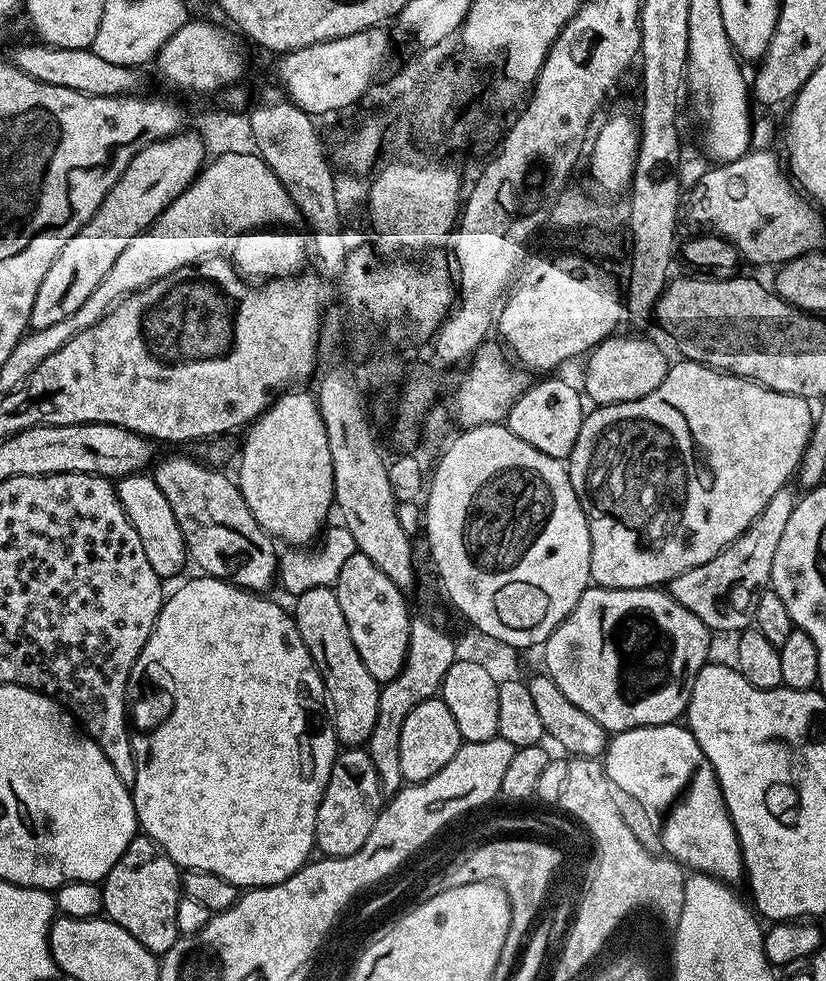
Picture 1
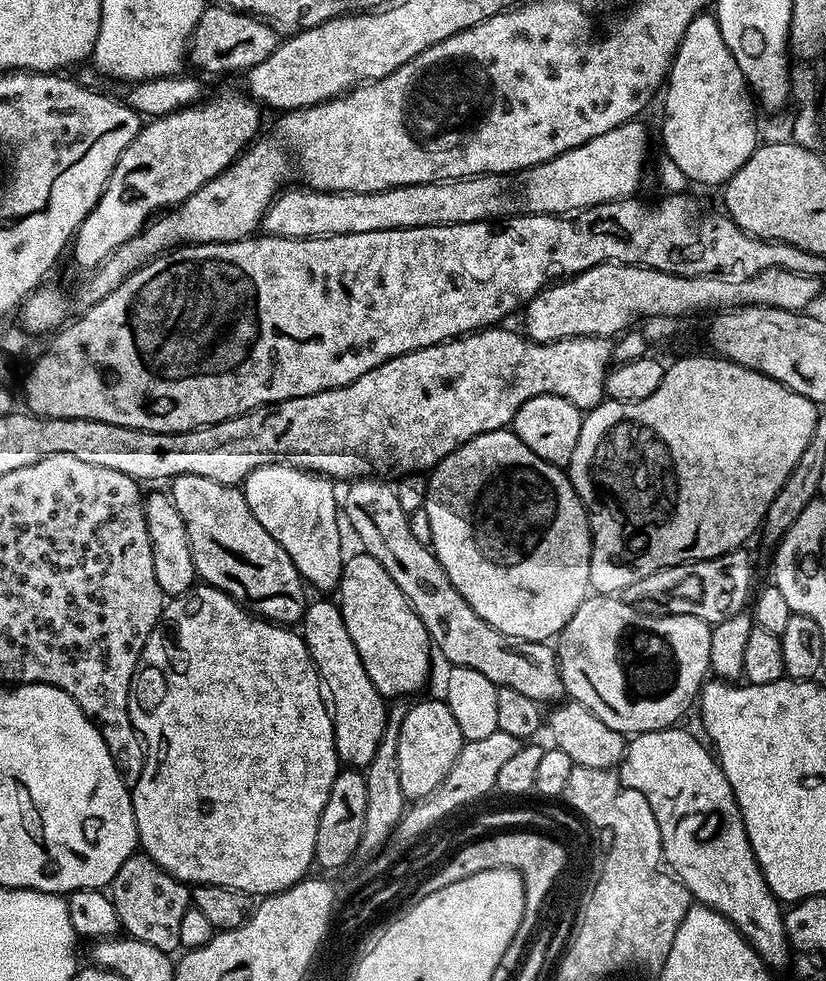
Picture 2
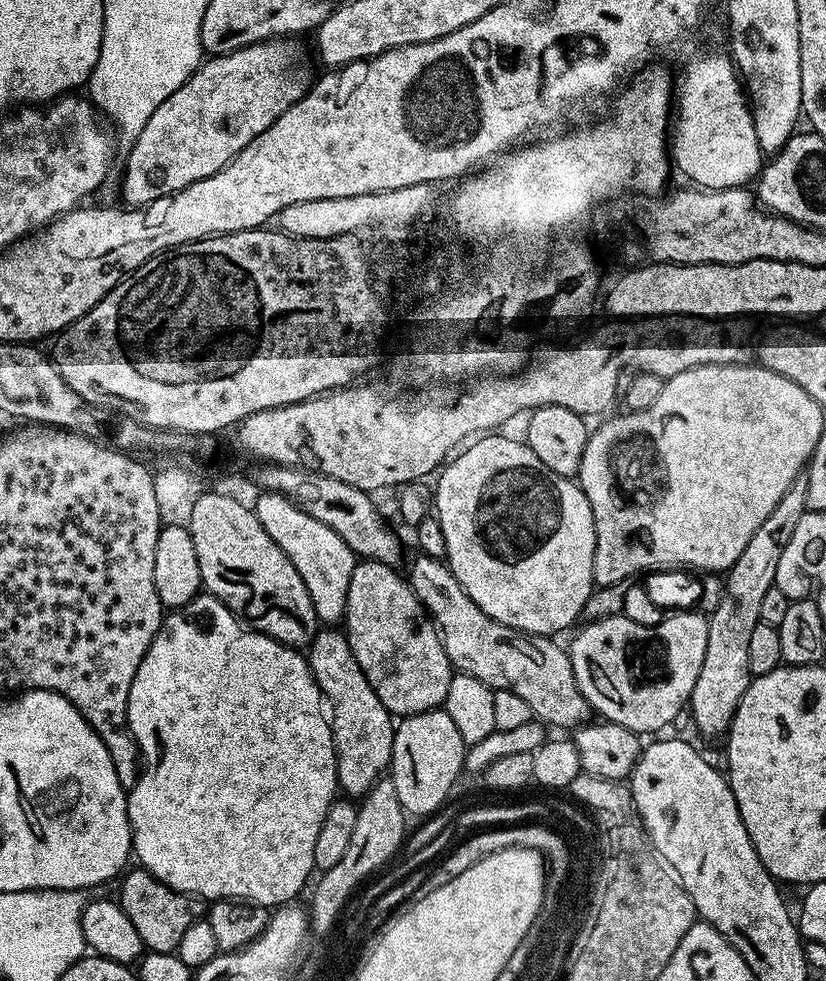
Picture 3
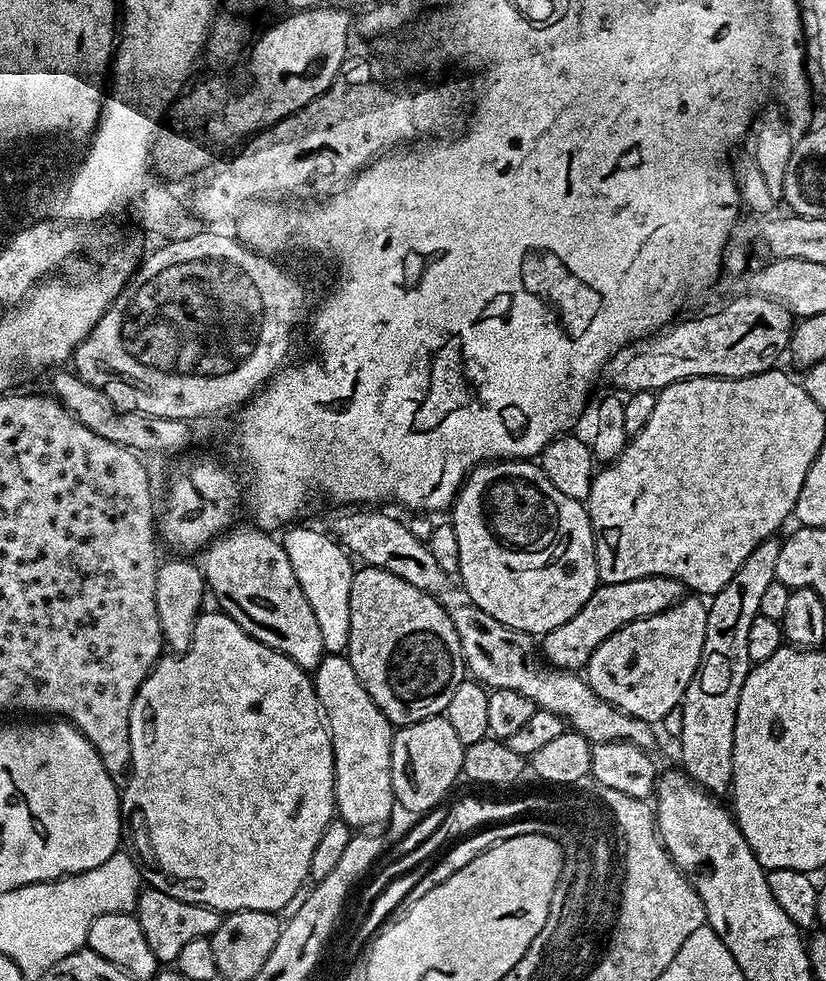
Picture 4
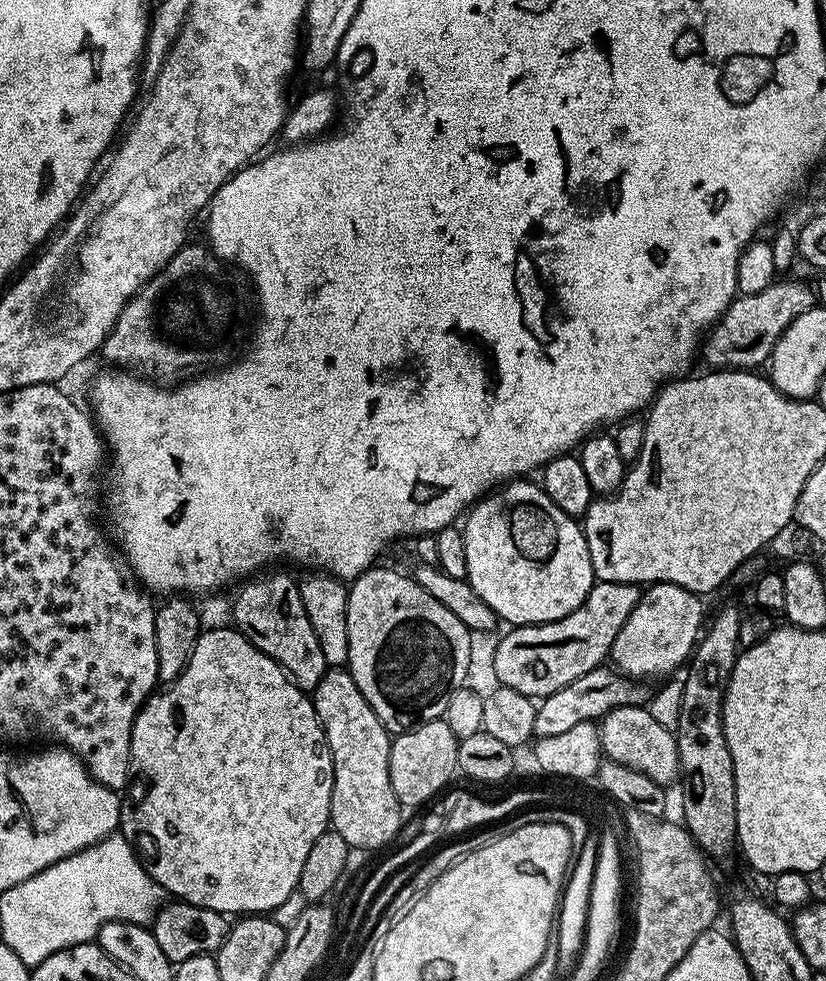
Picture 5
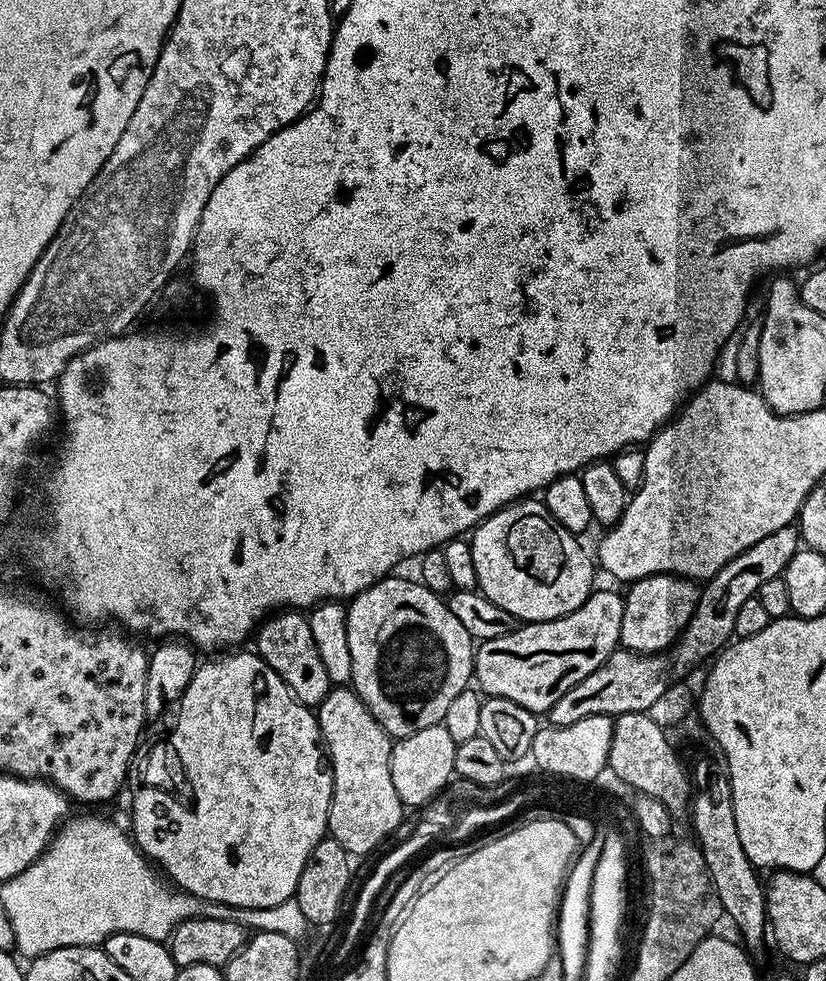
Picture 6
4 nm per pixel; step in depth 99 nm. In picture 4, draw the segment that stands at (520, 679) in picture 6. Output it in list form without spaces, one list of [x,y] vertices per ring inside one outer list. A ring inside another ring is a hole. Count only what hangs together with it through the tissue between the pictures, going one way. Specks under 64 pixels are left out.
[[[647,576],[634,578],[630,582],[601,583],[594,594],[590,594],[582,610],[574,614],[574,618],[562,622],[562,626],[558,626],[553,632],[543,633],[543,659],[554,668],[583,669],[597,646],[606,642],[606,638],[610,638],[610,634],[617,632],[623,624],[653,616],[684,599],[685,595],[684,583],[669,576]]]

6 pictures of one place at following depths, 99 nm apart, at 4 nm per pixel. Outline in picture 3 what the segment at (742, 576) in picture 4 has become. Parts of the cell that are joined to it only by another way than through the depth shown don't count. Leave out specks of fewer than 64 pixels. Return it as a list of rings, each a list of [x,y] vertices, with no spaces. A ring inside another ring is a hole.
[[[798,478],[789,486],[786,494],[778,498],[778,506],[766,514],[766,522],[754,530],[750,542],[746,542],[746,550],[742,550],[732,567],[727,569],[720,604],[708,616],[706,658],[702,658],[702,670],[698,670],[698,682],[694,682],[690,701],[695,731],[700,731],[704,736],[723,737],[727,733],[732,727],[738,702],[742,702],[742,694],[746,694],[748,685],[754,679],[750,666],[746,666],[750,658],[750,633],[760,623],[762,597],[776,583],[782,550],[786,550],[786,542],[790,542],[798,522],[802,522],[805,512],[809,511],[807,485],[807,479]]]

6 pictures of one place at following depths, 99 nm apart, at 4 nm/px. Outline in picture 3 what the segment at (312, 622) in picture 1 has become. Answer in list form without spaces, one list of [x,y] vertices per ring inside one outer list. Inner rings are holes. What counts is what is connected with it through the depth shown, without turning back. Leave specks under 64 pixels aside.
[[[332,626],[321,627],[308,645],[306,655],[320,695],[330,709],[339,791],[348,798],[363,798],[389,771],[394,717],[384,709],[382,702],[378,702],[378,694],[374,694],[370,682],[366,682],[366,674],[362,674],[362,666],[358,666],[354,650],[350,650],[347,635],[336,631],[340,630]]]

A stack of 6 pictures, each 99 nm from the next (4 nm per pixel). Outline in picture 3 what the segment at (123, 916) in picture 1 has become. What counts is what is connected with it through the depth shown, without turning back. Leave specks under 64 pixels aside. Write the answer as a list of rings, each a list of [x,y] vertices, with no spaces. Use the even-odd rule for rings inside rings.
[[[133,868],[133,872],[125,871],[119,881],[120,908],[126,918],[130,918],[134,930],[138,930],[138,938],[142,938],[148,952],[175,953],[178,942],[182,942],[182,934],[186,934],[192,923],[205,915],[205,905],[195,896],[183,896],[170,886],[158,882],[158,878],[154,878],[154,874],[150,874],[145,868]]]

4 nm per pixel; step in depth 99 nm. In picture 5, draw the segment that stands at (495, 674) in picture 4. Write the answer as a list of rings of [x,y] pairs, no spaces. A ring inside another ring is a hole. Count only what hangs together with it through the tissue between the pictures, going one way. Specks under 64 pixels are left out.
[[[638,704],[618,706],[602,717],[598,727],[600,750],[607,759],[630,766],[630,770],[638,770],[659,784],[671,786],[677,783],[680,759],[676,737],[653,717],[647,707]]]

